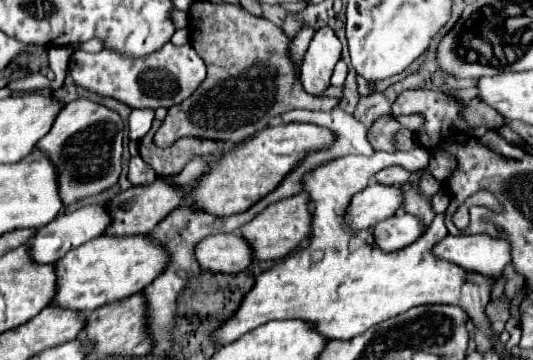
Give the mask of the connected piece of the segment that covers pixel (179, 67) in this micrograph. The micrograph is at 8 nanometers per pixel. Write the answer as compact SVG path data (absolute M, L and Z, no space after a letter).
M166 43L162 49L146 57L130 57L112 49L102 49L100 53L74 51L68 71L78 87L96 95L112 97L132 109L168 109L178 105L188 99L206 77L206 67L198 53L190 45L176 47L172 43Z

